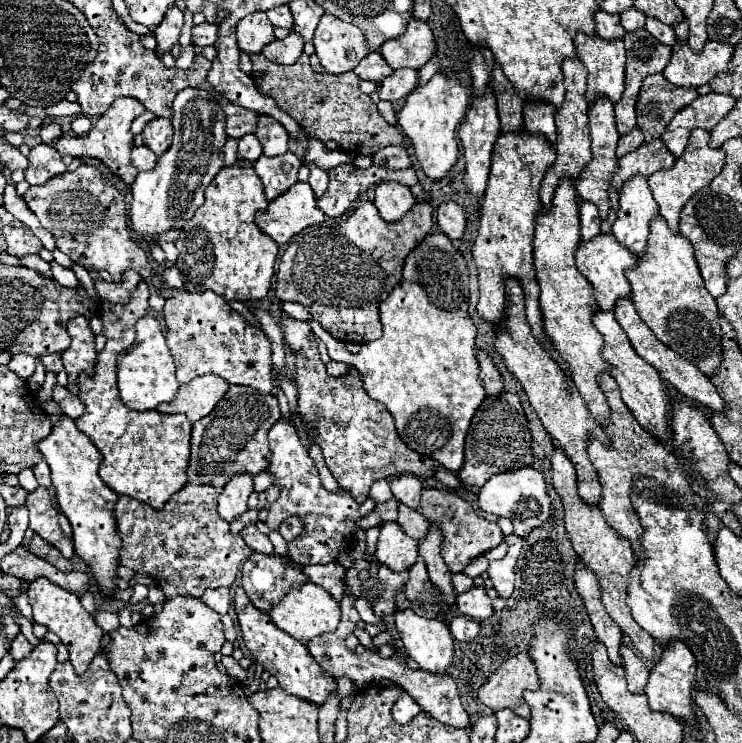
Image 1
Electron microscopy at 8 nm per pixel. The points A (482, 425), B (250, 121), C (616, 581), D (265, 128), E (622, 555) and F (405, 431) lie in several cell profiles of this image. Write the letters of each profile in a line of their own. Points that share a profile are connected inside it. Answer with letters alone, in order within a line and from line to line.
A
B
C E
D
F

